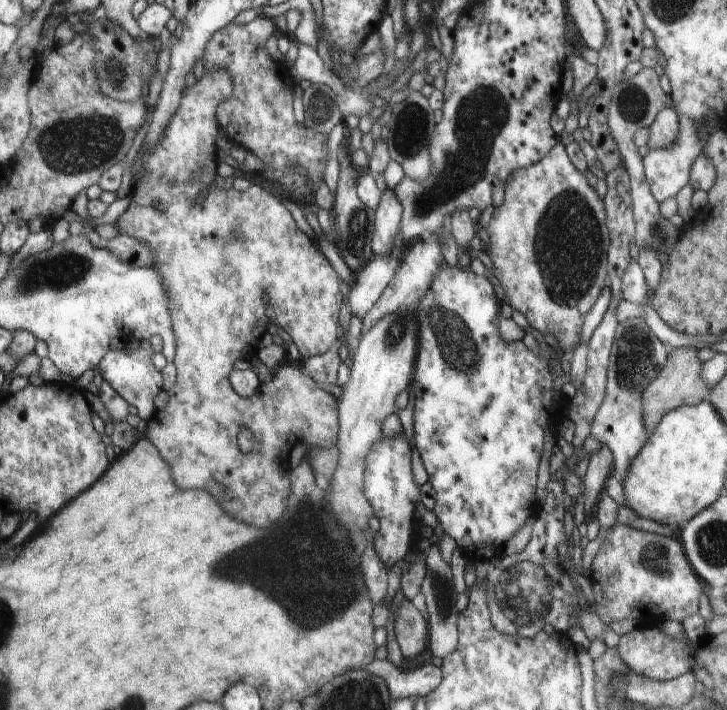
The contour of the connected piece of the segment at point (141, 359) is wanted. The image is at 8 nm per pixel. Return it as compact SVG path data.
M111 350L109 356L101 362L99 370L103 378L131 404L139 410L139 416L143 422L151 422L153 416L157 414L157 396L163 392L163 372L159 372L151 360L153 352L147 350L137 350L127 354L125 350Z

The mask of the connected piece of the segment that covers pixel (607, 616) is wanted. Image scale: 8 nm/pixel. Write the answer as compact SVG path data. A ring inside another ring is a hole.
M613 524L607 530L597 556L591 562L589 580L591 580L591 596L595 602L595 612L607 626L611 622L643 618L647 612L651 612L651 606L657 606L661 614L661 622L667 622L667 620L683 622L685 618L699 614L699 596L703 594L703 588L705 588L703 580L693 572L683 546L675 538L665 538L653 532L635 530L623 524Z

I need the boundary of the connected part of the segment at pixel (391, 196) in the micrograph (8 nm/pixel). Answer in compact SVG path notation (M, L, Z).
M385 190L381 194L381 202L375 210L375 232L371 238L371 250L375 254L391 254L395 246L395 236L401 230L403 208L395 190Z

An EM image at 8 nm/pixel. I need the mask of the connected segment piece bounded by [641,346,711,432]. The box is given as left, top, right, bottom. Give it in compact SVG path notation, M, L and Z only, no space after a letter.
M675 348L675 350L669 350L669 358L667 358L667 364L665 368L659 372L659 376L643 390L643 396L641 396L641 404L643 404L643 422L645 422L645 428L649 432L653 432L653 428L661 422L661 418L675 410L675 408L681 408L681 406L697 406L701 402L707 400L709 392L711 392L711 386L703 380L701 376L701 370L703 370L703 362L699 360L697 356L699 350L695 348Z

